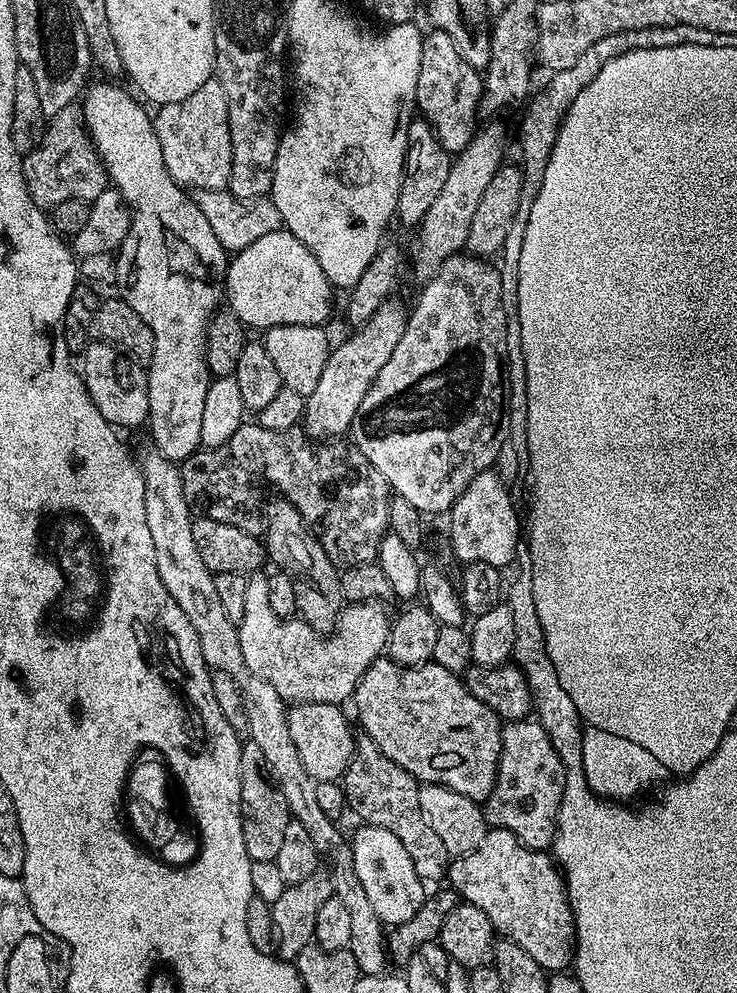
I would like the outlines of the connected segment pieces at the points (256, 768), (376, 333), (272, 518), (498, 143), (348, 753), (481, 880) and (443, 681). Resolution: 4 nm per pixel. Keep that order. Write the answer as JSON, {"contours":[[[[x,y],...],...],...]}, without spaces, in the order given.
{"contours":[[[[251,742],[240,745],[240,777],[242,778],[240,814],[244,818],[242,834],[246,838],[246,854],[252,861],[276,861],[278,850],[282,846],[282,838],[286,834],[290,813],[286,806],[286,798],[282,798],[275,782],[270,778],[266,766],[266,754],[262,754],[261,748]]],[[[396,299],[382,302],[372,317],[353,331],[356,333],[349,340],[342,341],[337,348],[335,345],[329,351],[326,366],[322,366],[322,378],[318,378],[314,394],[307,396],[304,402],[302,428],[313,441],[328,442],[343,437],[340,435],[351,429],[354,414],[358,414],[358,406],[362,406],[362,398],[366,398],[366,390],[370,390],[374,378],[378,378],[378,370],[382,370],[390,354],[394,354],[394,346],[398,346],[408,325],[409,309]]],[[[275,498],[263,505],[262,516],[266,523],[262,528],[262,543],[269,561],[286,573],[294,582],[296,610],[299,619],[310,625],[318,634],[331,634],[336,631],[336,621],[346,607],[340,581],[341,569],[322,550],[320,538],[310,527],[308,521],[298,514],[298,510],[288,500]]],[[[496,122],[487,123],[490,125],[486,128],[477,127],[466,150],[455,153],[450,174],[442,185],[442,191],[438,193],[438,198],[434,198],[430,210],[426,210],[426,218],[422,218],[418,226],[415,233],[416,249],[412,252],[412,272],[420,282],[431,280],[438,274],[446,258],[457,255],[465,247],[478,202],[481,201],[486,186],[500,169],[504,151],[508,148],[507,130],[500,124],[492,123]]],[[[294,704],[287,709],[290,738],[298,749],[298,758],[302,758],[306,774],[310,774],[317,782],[339,781],[352,761],[356,736],[344,717],[344,710],[339,704]]],[[[489,827],[487,834],[478,842],[477,848],[470,854],[455,857],[448,865],[447,883],[454,889],[463,903],[478,906],[478,910],[486,913],[497,933],[503,939],[512,940],[538,966],[542,966],[549,974],[560,974],[564,968],[573,963],[576,951],[576,923],[572,917],[572,907],[568,901],[568,886],[564,882],[563,871],[555,859],[547,851],[528,848],[510,830]]],[[[381,658],[370,665],[362,674],[362,678],[358,682],[354,693],[355,700],[356,716],[360,719],[361,726],[364,727],[361,728],[363,735],[369,736],[378,746],[378,750],[382,750],[382,754],[386,754],[386,758],[398,762],[398,766],[402,766],[402,770],[406,770],[416,781],[425,784],[441,784],[458,794],[466,794],[466,798],[477,802],[483,802],[488,799],[490,790],[494,790],[496,767],[500,761],[500,751],[502,750],[502,738],[500,737],[502,721],[500,717],[494,714],[494,710],[490,710],[490,706],[486,706],[486,702],[482,702],[478,698],[474,698],[474,694],[470,694],[467,684],[464,683],[457,673],[446,670],[446,666],[438,666],[431,662],[401,667],[401,665],[390,659]]]]}

